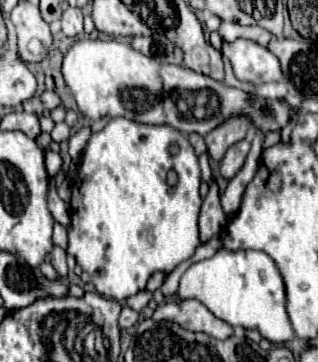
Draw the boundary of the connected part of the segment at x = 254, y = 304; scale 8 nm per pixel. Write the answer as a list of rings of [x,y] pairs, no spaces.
[[[221,248],[213,258],[191,264],[181,278],[179,298],[197,298],[205,302],[217,318],[225,318],[231,326],[253,328],[273,344],[285,344],[295,336],[285,308],[281,272],[269,254],[259,250]]]

